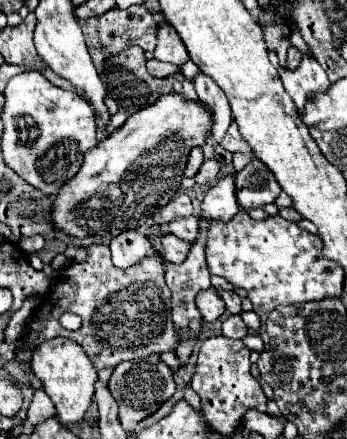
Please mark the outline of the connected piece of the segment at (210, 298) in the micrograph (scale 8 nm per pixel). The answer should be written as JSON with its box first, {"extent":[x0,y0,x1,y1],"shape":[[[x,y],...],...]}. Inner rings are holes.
{"extent":[197,289,225,321],"shape":[[[207,289],[207,291],[199,291],[197,293],[197,309],[203,315],[203,321],[215,321],[225,313],[225,303],[223,299],[215,293],[215,289]]]}

